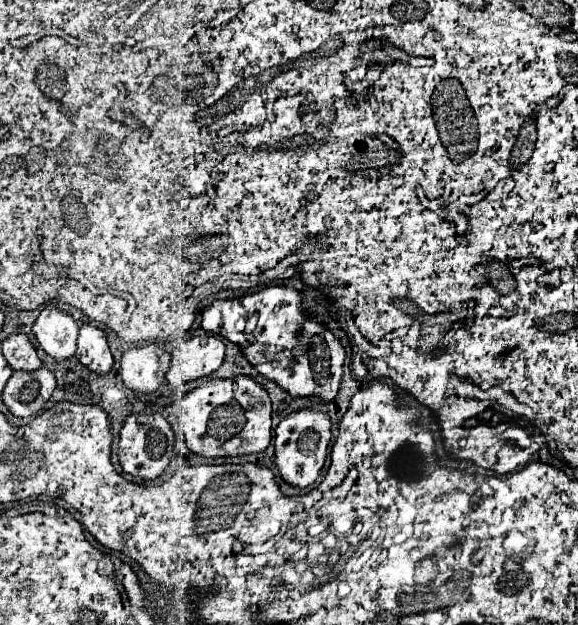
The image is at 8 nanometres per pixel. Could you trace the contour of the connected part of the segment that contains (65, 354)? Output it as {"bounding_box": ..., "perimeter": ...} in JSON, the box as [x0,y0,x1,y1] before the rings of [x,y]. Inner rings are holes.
{"bounding_box":[34,303,78,361],"perimeter":[[[52,303],[42,309],[40,317],[34,323],[34,335],[40,349],[56,361],[74,357],[78,329],[78,323],[68,313],[56,309]]]}

